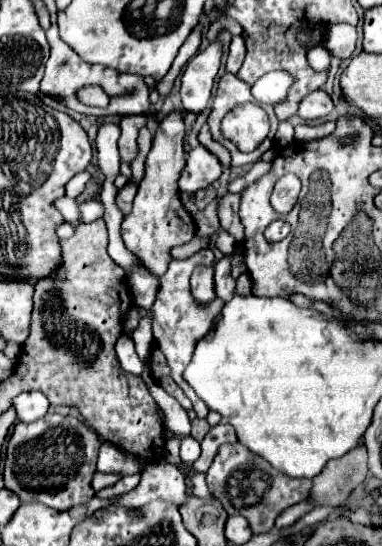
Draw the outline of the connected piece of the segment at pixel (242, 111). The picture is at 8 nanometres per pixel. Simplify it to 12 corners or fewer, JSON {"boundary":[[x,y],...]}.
{"boundary":[[256,103],[226,113],[222,133],[240,151],[268,135],[270,121]]}

